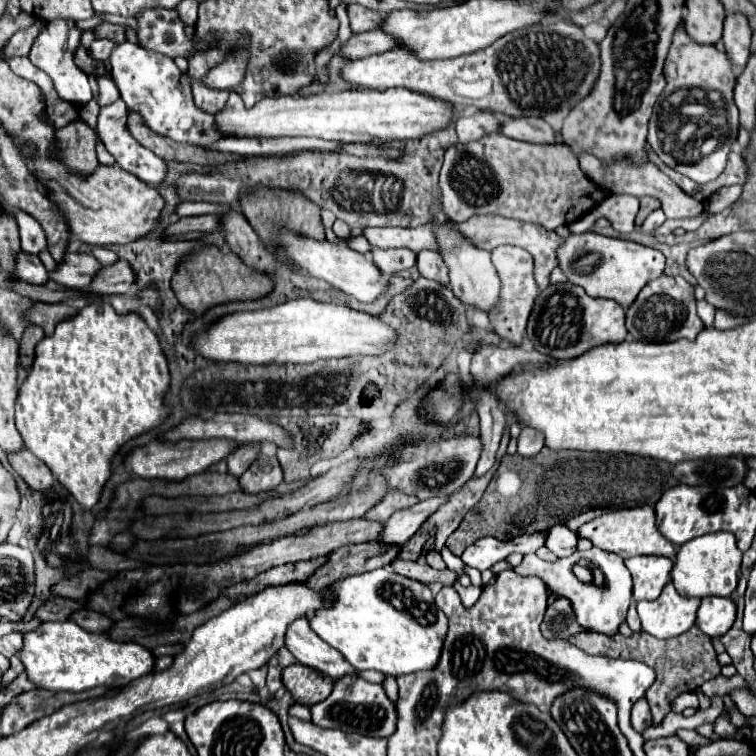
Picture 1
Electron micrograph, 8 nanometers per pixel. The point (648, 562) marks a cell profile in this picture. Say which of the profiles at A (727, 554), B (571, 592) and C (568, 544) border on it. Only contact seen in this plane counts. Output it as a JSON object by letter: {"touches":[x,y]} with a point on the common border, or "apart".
{"A":{"touches":[671,570]},"B":{"touches":[631,578]},"C":"apart"}

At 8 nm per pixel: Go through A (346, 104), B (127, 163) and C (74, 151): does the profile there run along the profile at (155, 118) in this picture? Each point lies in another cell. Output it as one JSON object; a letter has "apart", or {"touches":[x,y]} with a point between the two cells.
{"A":{"touches":[216,127]},"B":{"touches":[124,102]},"C":"apart"}

